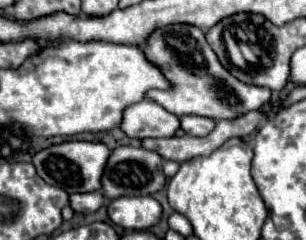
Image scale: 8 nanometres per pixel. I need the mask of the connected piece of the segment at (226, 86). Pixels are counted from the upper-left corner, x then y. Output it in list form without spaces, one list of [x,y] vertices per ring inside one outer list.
[[[166,25],[154,29],[146,43],[140,47],[146,59],[156,65],[166,81],[170,83],[170,89],[150,89],[146,97],[158,105],[162,105],[172,115],[200,115],[210,117],[214,121],[222,119],[236,119],[248,111],[262,109],[270,103],[270,91],[256,85],[246,85],[238,81],[230,71],[226,71],[220,61],[216,59],[216,53],[210,49],[204,31],[194,25]]]

